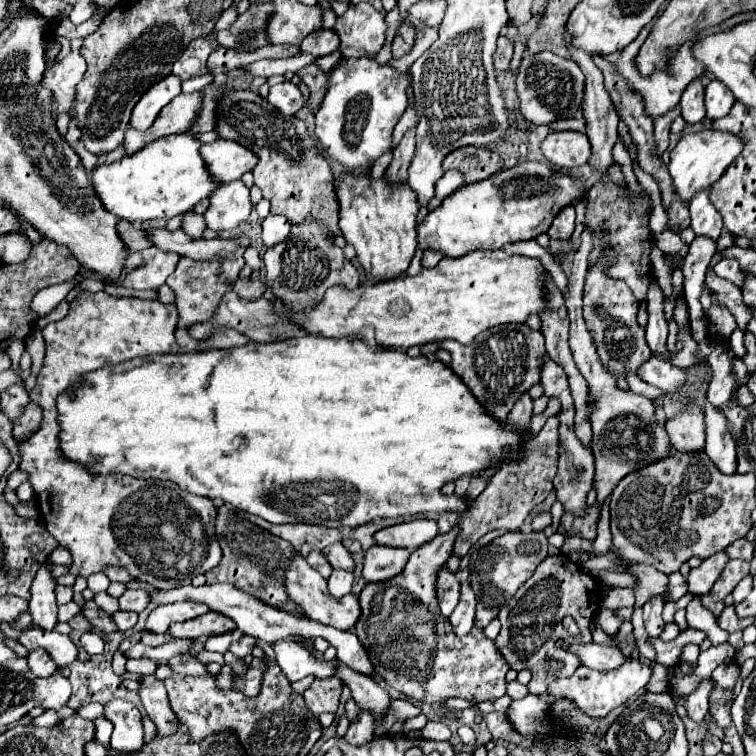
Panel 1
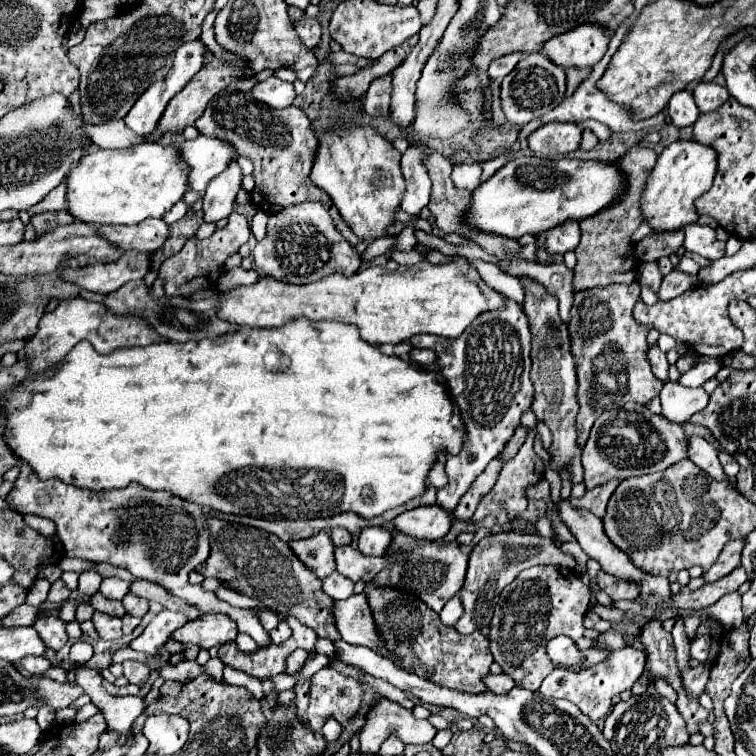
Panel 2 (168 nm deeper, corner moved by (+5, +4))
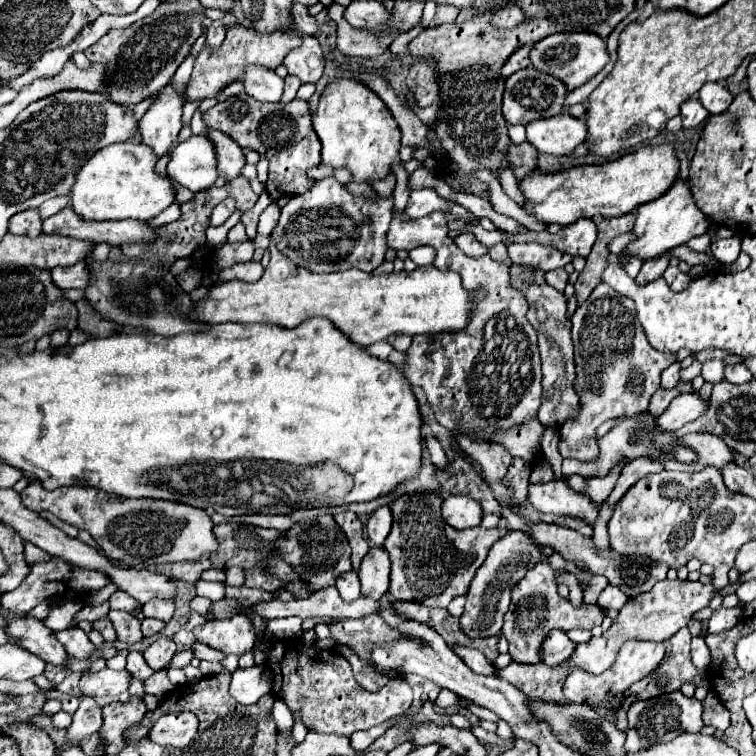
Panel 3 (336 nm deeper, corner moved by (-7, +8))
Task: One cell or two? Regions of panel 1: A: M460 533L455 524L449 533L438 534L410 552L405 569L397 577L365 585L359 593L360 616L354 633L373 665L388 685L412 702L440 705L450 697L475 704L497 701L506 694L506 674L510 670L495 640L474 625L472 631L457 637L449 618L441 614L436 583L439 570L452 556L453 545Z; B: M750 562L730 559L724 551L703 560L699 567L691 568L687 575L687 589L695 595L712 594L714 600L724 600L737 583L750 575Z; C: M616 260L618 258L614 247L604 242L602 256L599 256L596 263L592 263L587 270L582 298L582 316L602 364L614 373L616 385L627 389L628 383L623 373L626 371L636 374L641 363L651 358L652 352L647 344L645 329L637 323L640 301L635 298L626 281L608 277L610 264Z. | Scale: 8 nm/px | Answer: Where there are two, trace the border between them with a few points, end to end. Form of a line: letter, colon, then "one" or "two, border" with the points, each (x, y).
A: one
B: two, border (729, 558), (712, 585), (710, 592)
C: one

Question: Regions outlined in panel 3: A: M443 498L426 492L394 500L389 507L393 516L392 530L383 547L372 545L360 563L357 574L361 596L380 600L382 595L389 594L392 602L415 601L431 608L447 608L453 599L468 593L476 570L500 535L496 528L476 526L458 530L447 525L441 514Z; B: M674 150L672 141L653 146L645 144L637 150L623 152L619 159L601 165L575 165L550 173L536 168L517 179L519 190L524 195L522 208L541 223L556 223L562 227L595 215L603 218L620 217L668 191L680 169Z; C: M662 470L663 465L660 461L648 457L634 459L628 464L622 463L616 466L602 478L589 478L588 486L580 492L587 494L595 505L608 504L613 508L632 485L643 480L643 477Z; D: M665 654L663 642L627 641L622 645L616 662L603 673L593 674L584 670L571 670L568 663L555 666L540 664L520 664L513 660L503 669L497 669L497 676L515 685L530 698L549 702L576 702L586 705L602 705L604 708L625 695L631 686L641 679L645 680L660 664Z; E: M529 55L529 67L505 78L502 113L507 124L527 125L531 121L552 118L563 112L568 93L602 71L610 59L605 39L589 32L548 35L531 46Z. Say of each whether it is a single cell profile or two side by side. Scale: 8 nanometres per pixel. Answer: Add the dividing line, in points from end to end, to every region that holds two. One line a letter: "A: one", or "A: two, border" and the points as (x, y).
A: two, border (383, 547), (388, 554), (390, 562), (387, 593)
B: one
C: two, border (623, 463), (614, 483), (603, 503)
D: two, border (571, 670), (564, 678), (561, 689), (567, 701)
E: two, border (530, 64), (544, 72), (557, 76), (569, 91)

